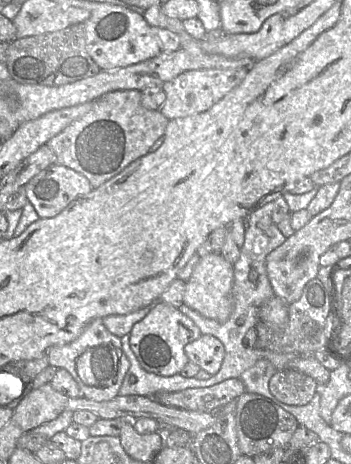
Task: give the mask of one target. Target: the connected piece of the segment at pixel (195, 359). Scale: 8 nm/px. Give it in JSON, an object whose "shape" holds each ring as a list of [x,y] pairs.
{"shape":[[[201,335],[195,341],[188,343],[184,350],[190,362],[211,376],[218,373],[225,357],[222,342],[213,335]]]}

